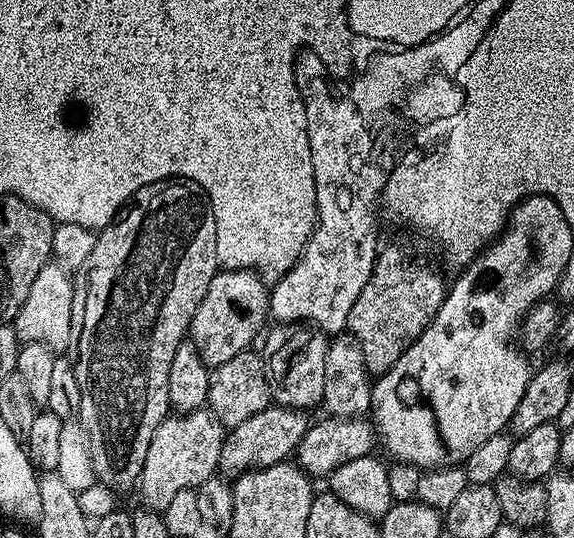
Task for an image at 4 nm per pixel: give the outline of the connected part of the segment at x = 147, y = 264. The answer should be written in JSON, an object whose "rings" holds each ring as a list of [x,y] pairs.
{"rings":[[[180,178],[139,188],[128,207],[97,232],[95,250],[81,263],[85,297],[79,300],[79,344],[74,365],[81,395],[79,419],[88,430],[98,481],[113,491],[123,492],[140,479],[151,437],[171,412],[167,374],[171,374],[175,350],[186,339],[195,310],[199,310],[199,302],[203,302],[203,294],[207,294],[207,286],[218,270],[215,218],[205,191],[194,180]]]}

